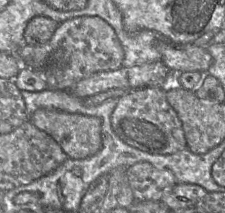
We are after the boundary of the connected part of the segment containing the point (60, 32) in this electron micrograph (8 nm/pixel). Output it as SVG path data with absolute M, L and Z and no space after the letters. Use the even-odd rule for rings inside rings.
M84 16L58 25L45 44L22 45L17 51L22 67L43 76L46 90L69 91L77 82L97 72L123 67L124 51L113 28L102 18Z

